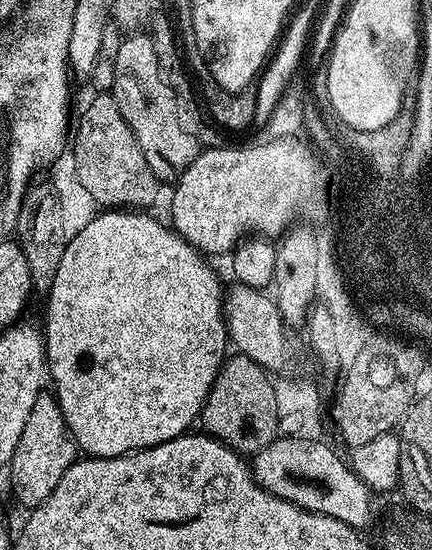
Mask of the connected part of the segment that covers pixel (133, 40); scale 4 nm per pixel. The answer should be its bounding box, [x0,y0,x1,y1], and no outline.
[109,34,199,181]

